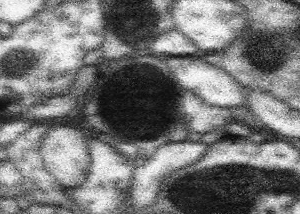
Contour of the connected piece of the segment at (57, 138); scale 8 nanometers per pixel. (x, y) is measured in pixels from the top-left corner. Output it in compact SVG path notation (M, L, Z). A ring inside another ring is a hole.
M58 122L48 130L46 138L42 140L40 148L44 168L52 174L52 178L66 190L74 190L86 182L86 176L90 172L90 146L88 138L70 126L60 126Z

